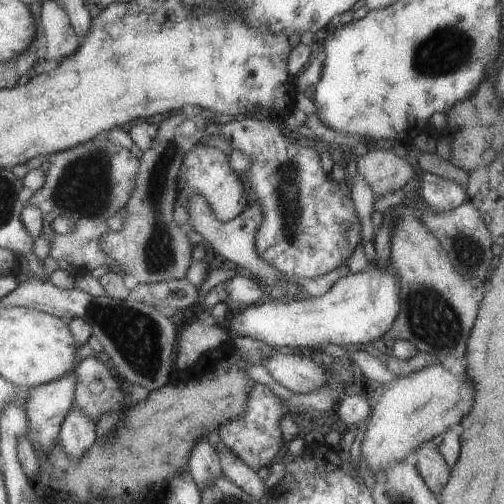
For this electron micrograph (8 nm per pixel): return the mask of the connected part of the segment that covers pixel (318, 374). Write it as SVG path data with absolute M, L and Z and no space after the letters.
M267 352L264 355L263 365L268 372L292 392L305 395L320 390L328 382L326 367L316 362L310 353L286 355L284 352Z

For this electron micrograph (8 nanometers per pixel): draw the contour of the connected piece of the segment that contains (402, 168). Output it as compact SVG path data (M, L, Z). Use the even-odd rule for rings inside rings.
M370 148L367 154L357 158L357 172L370 185L376 198L400 190L411 178L416 175L414 168L394 152L384 149Z

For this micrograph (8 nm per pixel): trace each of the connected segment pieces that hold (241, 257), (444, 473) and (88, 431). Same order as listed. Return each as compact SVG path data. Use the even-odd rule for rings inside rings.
M194 195L189 199L188 213L190 215L187 228L192 228L199 232L208 242L209 246L215 252L225 256L230 262L234 262L240 268L246 268L250 272L256 274L256 278L260 280L263 287L266 285L272 286L272 289L277 286L281 288L284 294L292 295L294 299L305 299L310 297L308 292L295 282L288 281L282 276L282 273L274 268L270 262L265 261L261 256L258 256L255 244L255 238L258 229L263 223L263 210L259 200L253 200L249 207L246 207L236 218L228 222L220 222L217 216L214 216L209 202L202 195Z
M424 441L415 448L416 466L426 486L436 495L450 478L450 467L433 441Z
M72 409L62 423L59 444L63 452L77 463L84 453L97 442L96 423L82 411Z

